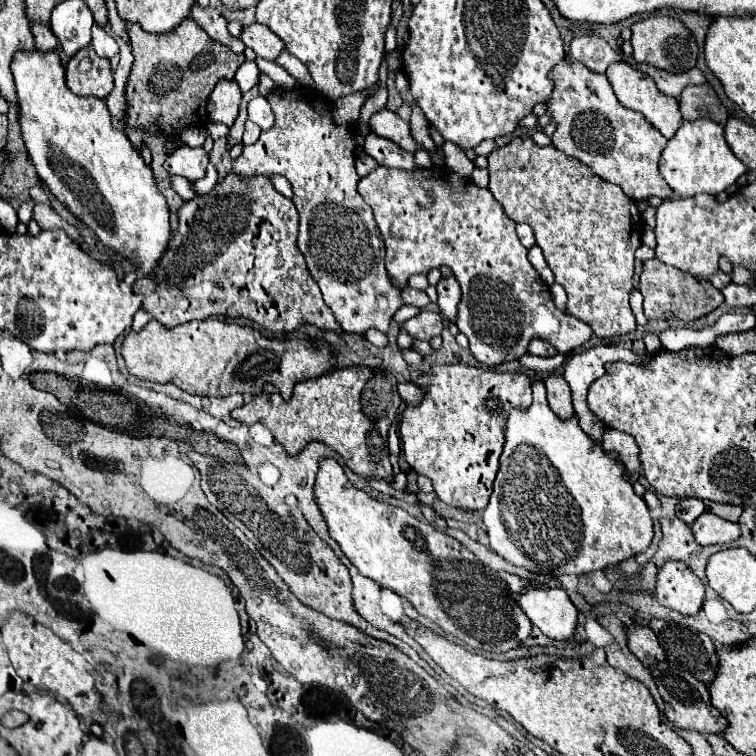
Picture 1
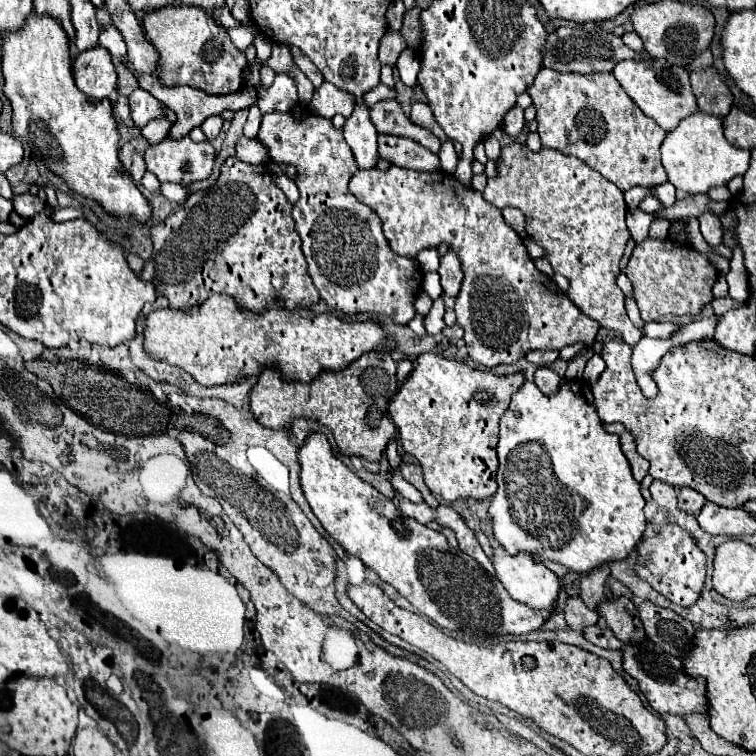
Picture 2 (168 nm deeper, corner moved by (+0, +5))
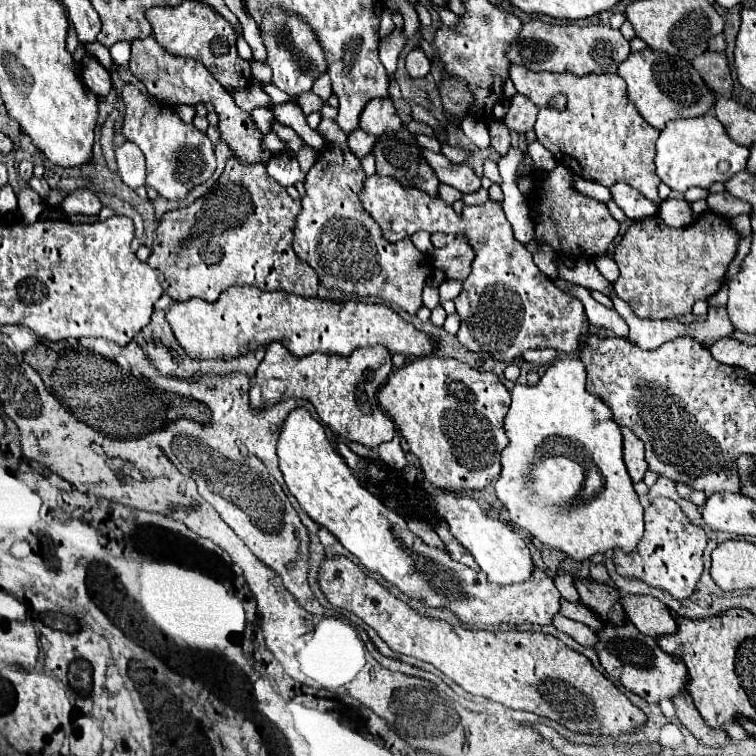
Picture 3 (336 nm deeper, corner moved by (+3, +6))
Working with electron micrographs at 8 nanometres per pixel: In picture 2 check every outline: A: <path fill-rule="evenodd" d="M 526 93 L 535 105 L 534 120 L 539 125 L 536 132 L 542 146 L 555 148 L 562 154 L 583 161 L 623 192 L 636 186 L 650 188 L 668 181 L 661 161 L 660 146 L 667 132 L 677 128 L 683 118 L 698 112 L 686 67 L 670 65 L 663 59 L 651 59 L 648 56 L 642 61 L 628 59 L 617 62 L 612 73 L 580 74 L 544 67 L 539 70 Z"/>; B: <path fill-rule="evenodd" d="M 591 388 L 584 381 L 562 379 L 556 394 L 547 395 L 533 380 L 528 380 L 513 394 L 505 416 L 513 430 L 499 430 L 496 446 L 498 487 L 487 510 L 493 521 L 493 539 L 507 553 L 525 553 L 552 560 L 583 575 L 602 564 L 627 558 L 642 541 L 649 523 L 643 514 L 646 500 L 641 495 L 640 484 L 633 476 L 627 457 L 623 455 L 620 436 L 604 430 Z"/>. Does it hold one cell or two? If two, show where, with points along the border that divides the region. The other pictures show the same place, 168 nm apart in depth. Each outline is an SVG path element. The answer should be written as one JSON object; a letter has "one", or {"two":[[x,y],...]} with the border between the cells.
{"A":{"two":[[612,72],[623,92],[666,132]]},"B":"one"}

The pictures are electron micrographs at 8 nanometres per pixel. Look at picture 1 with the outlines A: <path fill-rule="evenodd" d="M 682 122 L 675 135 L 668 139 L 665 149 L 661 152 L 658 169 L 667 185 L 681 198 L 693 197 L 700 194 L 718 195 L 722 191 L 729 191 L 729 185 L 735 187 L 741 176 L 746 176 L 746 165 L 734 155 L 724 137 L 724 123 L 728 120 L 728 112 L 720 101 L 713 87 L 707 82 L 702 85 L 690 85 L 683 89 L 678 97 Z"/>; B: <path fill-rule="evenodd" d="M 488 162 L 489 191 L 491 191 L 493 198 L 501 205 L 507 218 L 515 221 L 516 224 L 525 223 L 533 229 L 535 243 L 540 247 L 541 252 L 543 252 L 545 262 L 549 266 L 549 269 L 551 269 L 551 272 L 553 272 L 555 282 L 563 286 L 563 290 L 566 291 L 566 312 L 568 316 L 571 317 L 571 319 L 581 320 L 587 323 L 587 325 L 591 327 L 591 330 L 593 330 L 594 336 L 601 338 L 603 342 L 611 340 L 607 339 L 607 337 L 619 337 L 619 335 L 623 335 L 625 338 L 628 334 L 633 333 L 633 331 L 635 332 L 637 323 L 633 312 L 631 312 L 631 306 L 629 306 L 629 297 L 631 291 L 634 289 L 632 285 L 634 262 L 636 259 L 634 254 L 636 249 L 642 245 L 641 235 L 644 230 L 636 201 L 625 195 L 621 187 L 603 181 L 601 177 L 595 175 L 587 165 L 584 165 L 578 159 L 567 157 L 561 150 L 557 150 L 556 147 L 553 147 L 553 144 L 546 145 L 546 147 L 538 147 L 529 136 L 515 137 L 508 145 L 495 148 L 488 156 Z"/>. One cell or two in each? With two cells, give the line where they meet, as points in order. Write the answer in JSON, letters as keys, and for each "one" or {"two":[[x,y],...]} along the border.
{"A":{"two":[[682,121],[708,118],[723,126]]},"B":"one"}

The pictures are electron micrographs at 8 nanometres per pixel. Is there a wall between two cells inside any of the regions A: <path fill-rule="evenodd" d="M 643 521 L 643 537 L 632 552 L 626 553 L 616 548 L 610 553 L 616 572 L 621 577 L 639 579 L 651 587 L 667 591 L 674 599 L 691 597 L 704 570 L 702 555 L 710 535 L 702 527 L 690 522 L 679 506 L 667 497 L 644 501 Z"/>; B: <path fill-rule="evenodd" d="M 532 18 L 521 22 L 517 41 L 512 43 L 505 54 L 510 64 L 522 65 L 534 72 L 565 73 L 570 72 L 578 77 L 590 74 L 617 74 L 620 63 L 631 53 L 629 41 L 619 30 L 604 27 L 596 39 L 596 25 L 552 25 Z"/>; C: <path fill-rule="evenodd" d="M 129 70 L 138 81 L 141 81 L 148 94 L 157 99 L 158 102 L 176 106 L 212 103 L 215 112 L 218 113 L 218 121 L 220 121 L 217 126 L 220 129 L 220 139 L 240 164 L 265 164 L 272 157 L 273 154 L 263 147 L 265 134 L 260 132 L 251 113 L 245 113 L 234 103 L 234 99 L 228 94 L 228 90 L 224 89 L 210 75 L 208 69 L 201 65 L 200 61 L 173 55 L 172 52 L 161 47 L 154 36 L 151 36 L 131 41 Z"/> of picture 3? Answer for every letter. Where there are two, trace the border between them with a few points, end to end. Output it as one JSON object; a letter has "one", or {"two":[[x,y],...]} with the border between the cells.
{"A":"one","B":"one","C":"one"}

